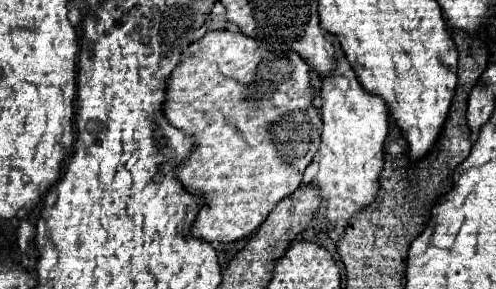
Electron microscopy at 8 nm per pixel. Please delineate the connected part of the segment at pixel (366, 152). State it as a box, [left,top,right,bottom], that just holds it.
[316,55,388,223]

